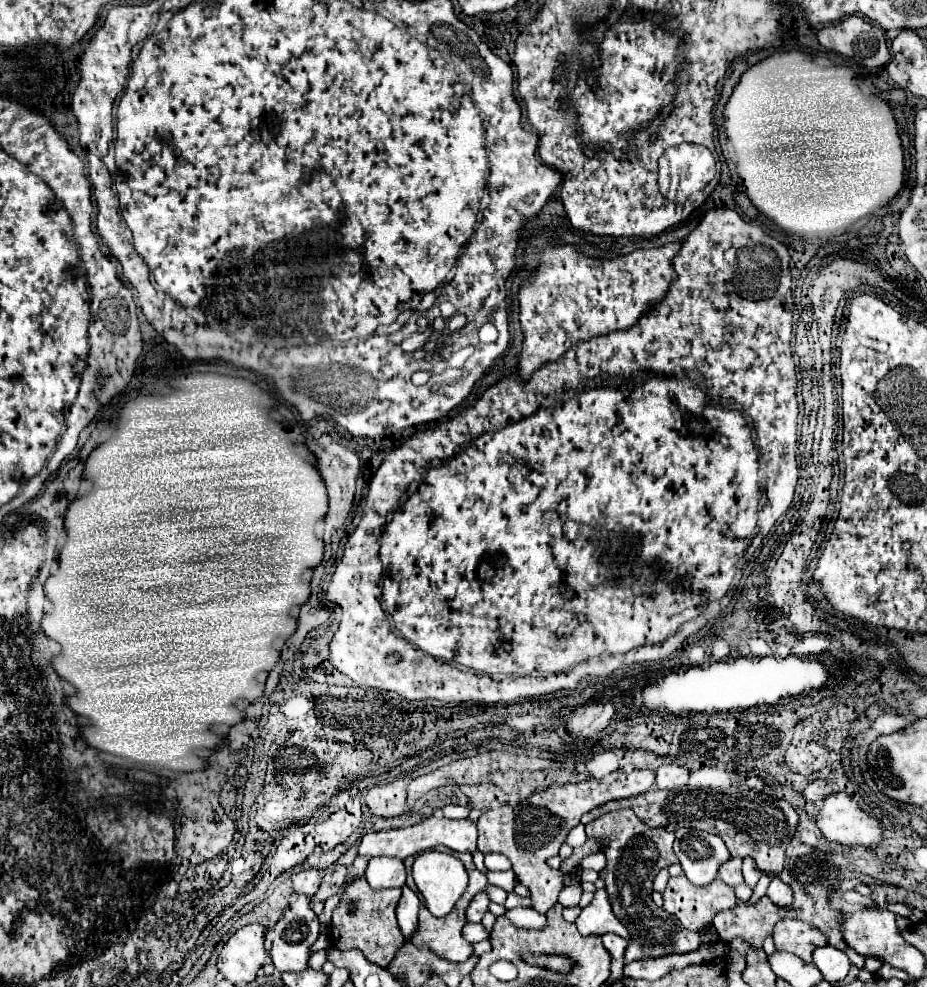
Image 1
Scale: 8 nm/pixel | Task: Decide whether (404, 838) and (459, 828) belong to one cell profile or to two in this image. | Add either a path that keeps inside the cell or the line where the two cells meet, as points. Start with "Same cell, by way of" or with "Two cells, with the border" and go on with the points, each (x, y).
Same cell, by way of (431, 834), (458, 833)

